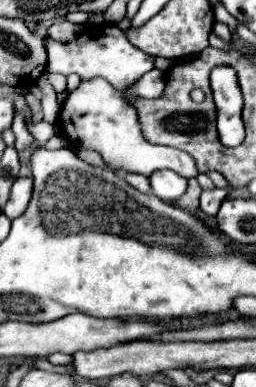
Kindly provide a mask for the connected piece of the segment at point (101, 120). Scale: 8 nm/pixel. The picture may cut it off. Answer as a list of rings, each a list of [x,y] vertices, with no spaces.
[[[160,69],[148,71],[140,81],[136,81],[134,87],[130,87],[130,91],[118,91],[104,79],[82,81],[80,87],[72,91],[62,105],[60,111],[62,131],[70,141],[76,141],[80,147],[100,151],[102,159],[112,169],[124,169],[128,173],[140,173],[144,177],[150,177],[154,171],[160,169],[170,169],[186,179],[192,179],[198,175],[194,159],[188,153],[178,151],[174,147],[160,147],[146,143],[140,135],[136,109],[124,101],[124,95],[140,95],[147,99],[156,99],[164,93],[164,85],[166,85],[164,73]]]

